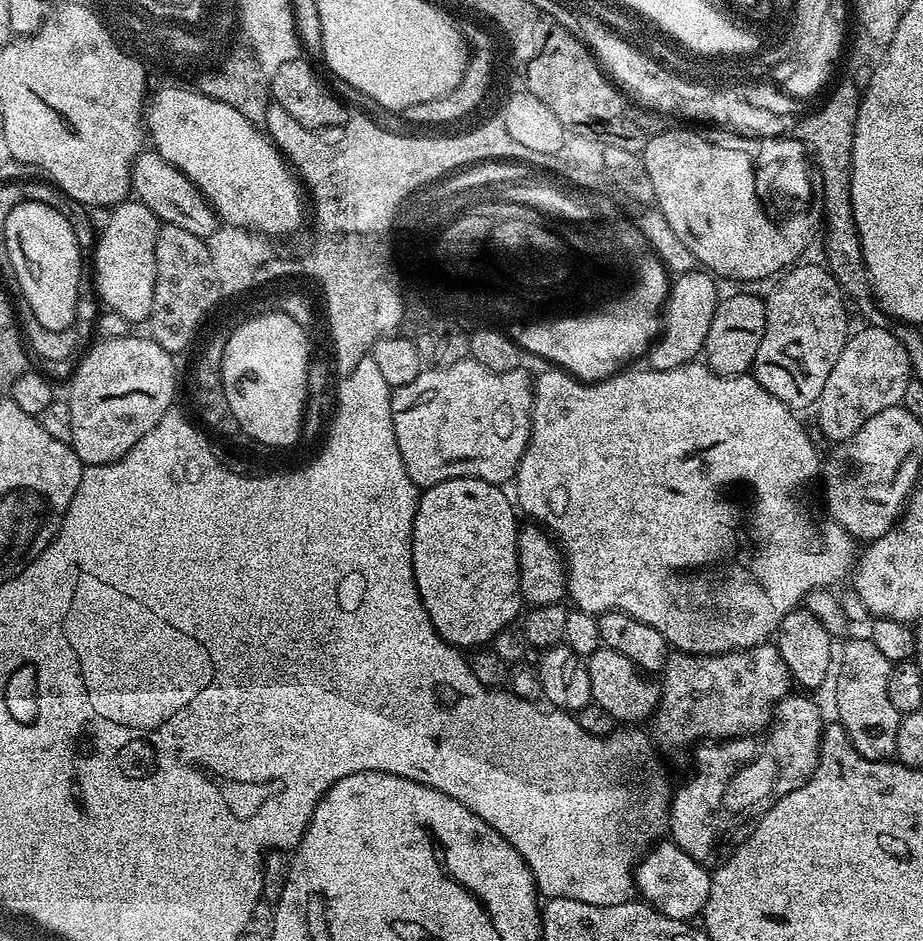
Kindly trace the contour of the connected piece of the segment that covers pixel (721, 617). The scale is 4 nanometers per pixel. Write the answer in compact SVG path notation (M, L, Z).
M704 362L683 364L674 370L654 370L653 368L643 370L644 372L621 370L616 375L609 376L606 380L595 382L581 382L563 370L548 371L552 372L544 372L540 377L535 377L532 385L532 429L530 430L530 438L528 439L526 450L522 454L519 466L516 467L516 475L514 477L516 496L514 492L514 500L518 505L519 511L523 515L524 512L528 515L527 519L529 521L535 522L539 527L543 528L560 545L564 563L568 569L568 590L566 596L569 601L573 600L571 603L575 607L593 614L625 612L634 618L638 618L638 622L646 622L646 626L654 626L654 630L658 630L658 634L662 634L662 638L667 640L673 649L687 652L690 656L719 656L722 652L741 652L743 648L753 648L759 644L769 643L775 637L782 618L786 618L786 614L790 614L794 609L801 607L806 594L809 594L810 590L815 588L831 589L839 580L847 581L849 579L850 573L854 568L854 561L858 556L857 541L853 540L852 536L836 520L822 514L818 504L818 509L816 509L816 504L812 501L812 484L814 488L820 474L821 453L816 453L816 444L808 437L807 430L800 425L800 420L796 417L799 415L789 408L788 405L783 404L781 400L774 398L774 394L770 394L765 390L758 383L755 375L719 376Z

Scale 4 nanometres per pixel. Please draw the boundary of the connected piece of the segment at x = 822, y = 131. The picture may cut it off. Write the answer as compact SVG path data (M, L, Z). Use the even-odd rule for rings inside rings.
M837 83L832 93L809 116L795 121L794 136L800 139L814 161L814 168L820 171L818 188L824 191L824 208L828 211L828 240L826 239L826 267L840 284L841 293L849 301L857 300L860 308L869 316L874 327L888 328L890 317L872 295L872 284L860 249L856 226L852 223L852 204L848 201L848 173L852 171L852 131L856 125L856 112L860 109L862 92L852 92L852 84Z

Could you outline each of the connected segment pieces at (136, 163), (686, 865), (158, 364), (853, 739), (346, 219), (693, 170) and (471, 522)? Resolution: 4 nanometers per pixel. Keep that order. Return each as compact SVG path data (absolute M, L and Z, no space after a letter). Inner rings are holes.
M143 149L136 156L136 159L134 159L132 164L132 186L135 197L140 199L152 213L159 217L161 223L180 226L184 230L189 230L190 234L194 234L196 237L202 237L205 240L220 227L219 217L209 207L204 196L196 188L196 184L190 182L173 164L166 162L161 155L155 152L155 149Z
M664 838L656 843L641 855L634 869L639 895L643 903L649 904L666 918L685 922L695 921L695 916L697 919L704 911L706 898L710 898L712 872L706 870L707 867L703 863L686 854L685 850L680 849L671 839ZM660 842L661 844L656 844Z
M129 334L122 338L110 338L109 340L97 339L96 345L85 354L80 360L80 365L76 368L76 373L72 376L72 385L68 388L66 399L70 406L70 430L72 431L72 439L70 441L72 448L78 454L80 463L87 466L89 464L109 464L115 460L120 460L128 451L130 451L142 438L146 438L146 434L150 434L150 430L154 430L154 426L158 421L168 415L173 407L172 399L176 396L176 364L173 353L167 352L162 346L158 346L158 342L149 338L147 335L135 336Z
M870 638L852 640L841 652L840 649L838 652L838 663L834 668L834 680L836 676L835 719L844 727L854 750L858 750L858 754L862 754L862 758L886 760L896 755L896 744L892 740L892 728L898 728L900 725L901 714L894 709L890 702L890 694L886 690L892 666L893 661L884 657Z
M275 102L269 103L269 108L264 112L263 131L269 140L276 145L281 156L288 161L293 173L298 177L299 183L303 185L312 195L312 204L310 200L310 208L316 211L316 245L309 250L308 256L304 256L300 260L300 264L304 267L304 272L308 276L313 276L318 283L324 287L324 304L328 307L328 332L332 335L332 356L336 359L334 368L337 373L343 374L354 370L354 366L358 366L358 362L363 356L369 355L371 346L374 342L378 342L384 336L395 333L399 329L399 319L401 317L401 306L396 299L395 288L392 287L392 279L388 275L388 264L385 261L385 235L389 226L389 217L392 217L393 209L396 208L397 201L404 196L413 186L420 184L420 181L429 180L429 177L436 176L442 180L449 174L455 173L457 170L467 169L469 166L475 165L477 162L506 160L519 161L521 165L530 166L532 161L536 160L531 166L533 169L542 170L545 164L548 164L548 154L543 156L532 156L532 150L526 150L526 146L518 146L518 142L514 142L514 138L510 138L510 134L506 134L506 126L503 119L488 120L485 124L480 124L477 128L472 128L469 132L463 130L457 131L454 138L426 138L423 134L414 136L399 136L398 134L390 134L386 130L382 130L376 123L368 119L363 114L353 115L345 124L339 124L333 128L307 128L298 122L294 122L294 118L290 118L290 114L286 114L286 110L282 110L282 106L278 106Z
M668 126L664 132L656 135L649 135L644 141L642 149L646 174L650 174L650 186L654 186L654 204L661 212L666 222L671 222L675 228L677 241L697 260L701 269L712 273L713 277L721 278L725 276L728 280L764 280L767 276L775 277L783 273L789 266L795 265L801 259L803 251L806 250L809 243L814 240L812 234L812 224L804 216L796 216L793 220L784 220L781 224L775 224L770 217L764 213L764 208L760 205L760 200L756 197L756 188L758 189L757 169L754 167L754 160L748 152L739 152L738 150L726 150L725 147L714 146L707 135L699 136L696 132L687 132L684 128L674 128Z
M450 478L420 493L412 523L414 582L434 630L453 648L475 650L491 645L492 639L522 612L516 549L518 512L509 493L507 496L504 491L501 485L482 482L478 478Z

